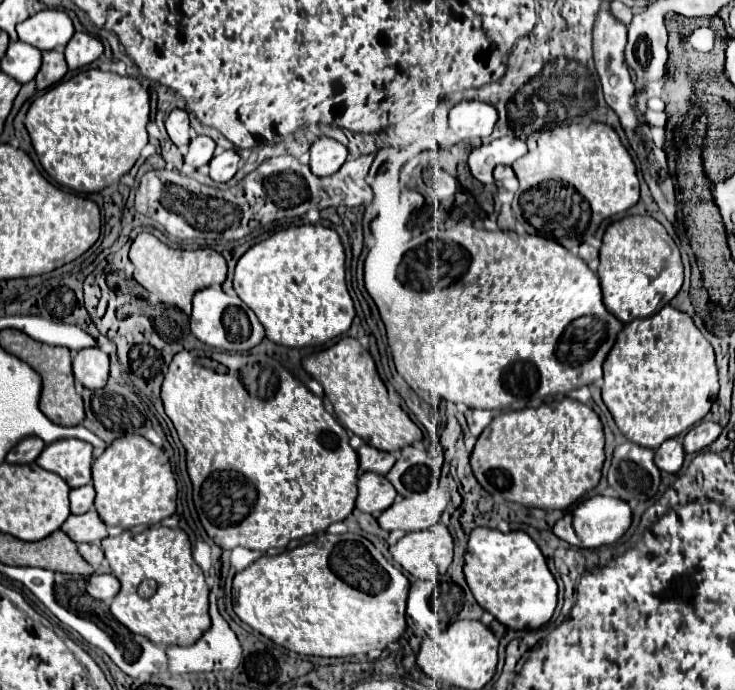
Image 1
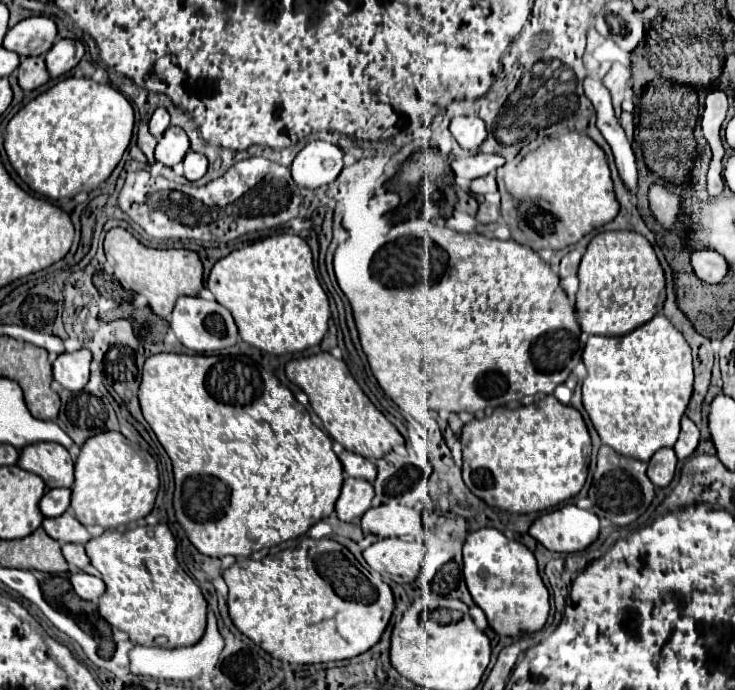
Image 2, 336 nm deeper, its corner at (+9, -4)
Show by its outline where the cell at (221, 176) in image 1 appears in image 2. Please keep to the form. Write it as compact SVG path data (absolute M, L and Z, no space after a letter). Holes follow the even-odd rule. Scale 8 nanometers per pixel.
M188 151L188 155L184 157L184 177L188 181L198 181L206 175L208 171L208 159L206 155L202 153L194 153L194 151Z

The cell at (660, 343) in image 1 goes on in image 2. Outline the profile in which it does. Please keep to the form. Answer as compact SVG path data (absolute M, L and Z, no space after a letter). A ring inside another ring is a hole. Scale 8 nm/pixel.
M662 313L622 337L588 337L582 359L588 371L588 377L582 385L584 409L590 415L590 421L594 423L604 445L626 457L650 461L658 449L672 447L676 443L680 421L694 391L694 367L690 345Z

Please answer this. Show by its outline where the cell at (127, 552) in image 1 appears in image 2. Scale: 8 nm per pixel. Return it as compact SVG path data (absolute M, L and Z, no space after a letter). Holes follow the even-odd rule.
M136 522L118 525L114 529L104 529L100 525L87 527L92 539L86 543L86 553L106 583L106 593L100 597L98 611L112 627L128 633L132 643L154 645L154 637L164 635L168 637L168 647L194 645L200 641L206 629L206 599L202 597L194 579L188 577L184 569L180 569L176 559L176 539L170 529L166 525L137 527Z

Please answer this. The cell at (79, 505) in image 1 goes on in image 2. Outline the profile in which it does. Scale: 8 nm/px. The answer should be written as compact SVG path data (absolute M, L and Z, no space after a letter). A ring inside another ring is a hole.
M70 489L46 491L40 501L40 511L44 517L60 517L70 507Z

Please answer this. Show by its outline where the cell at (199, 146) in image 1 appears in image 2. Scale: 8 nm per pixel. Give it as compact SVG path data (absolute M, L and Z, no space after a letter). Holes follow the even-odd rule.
M170 127L156 145L156 161L160 161L166 167L174 167L184 159L188 149L190 149L188 135L180 127Z

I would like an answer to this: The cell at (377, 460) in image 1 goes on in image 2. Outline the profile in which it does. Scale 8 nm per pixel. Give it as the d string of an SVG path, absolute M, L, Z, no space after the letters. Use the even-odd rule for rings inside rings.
M344 451L340 455L340 461L344 465L344 471L350 475L350 477L358 477L358 479L366 479L366 481L374 481L376 477L376 465L372 461L368 461L366 457L362 455L354 455L350 451Z

